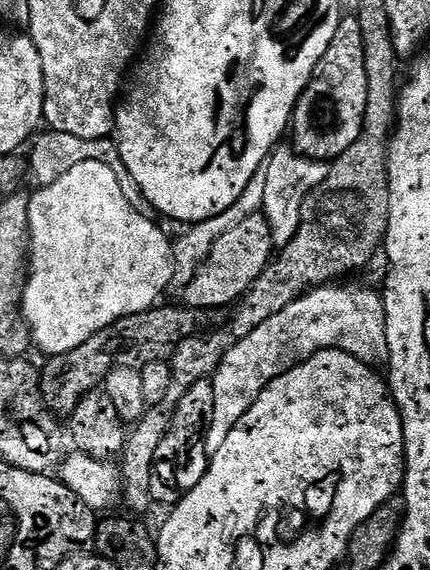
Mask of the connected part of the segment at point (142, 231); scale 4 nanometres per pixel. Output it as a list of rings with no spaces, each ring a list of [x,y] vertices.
[[[102,159],[75,163],[75,167],[71,167],[71,171],[67,171],[67,175],[59,175],[59,179],[55,179],[55,183],[40,186],[36,190],[38,193],[29,197],[29,259],[25,289],[21,292],[19,313],[27,326],[32,344],[34,346],[38,345],[45,352],[44,356],[46,358],[58,357],[67,351],[75,351],[75,347],[79,347],[79,343],[87,343],[87,339],[91,339],[91,335],[111,327],[111,323],[115,323],[127,315],[135,315],[154,308],[162,300],[160,297],[164,295],[165,288],[171,283],[174,284],[175,281],[173,248],[170,238],[165,238],[164,231],[151,218],[144,217],[129,202],[129,197],[125,194],[125,189],[121,186],[116,171],[108,165],[107,161]]]

